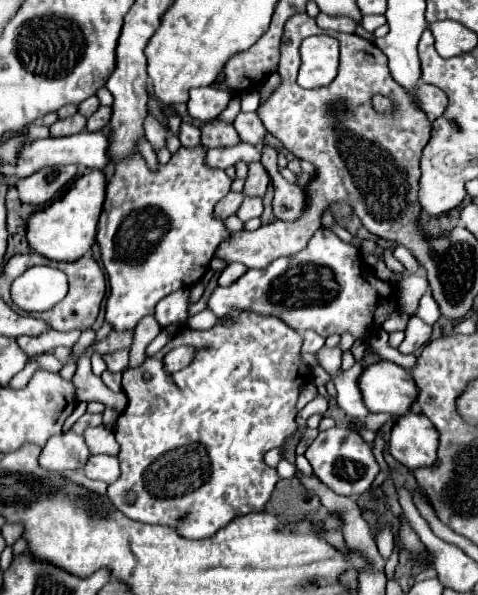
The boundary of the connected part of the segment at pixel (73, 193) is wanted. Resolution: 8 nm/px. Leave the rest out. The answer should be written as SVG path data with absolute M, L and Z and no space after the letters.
M92 170L76 178L72 188L58 198L54 204L32 214L28 220L28 244L34 252L56 260L74 262L90 252L96 242L98 216L102 212L102 200L106 198L106 174L102 170Z

